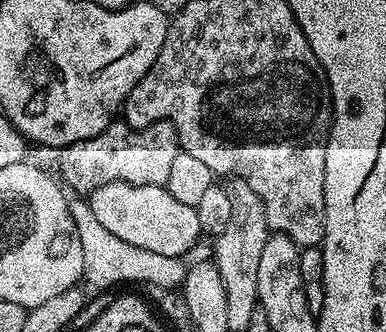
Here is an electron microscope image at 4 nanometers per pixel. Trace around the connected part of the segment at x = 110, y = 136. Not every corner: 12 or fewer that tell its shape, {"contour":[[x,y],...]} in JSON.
{"contour":[[114,121],[59,148],[76,193],[108,182],[163,187],[180,150],[172,123]]}

